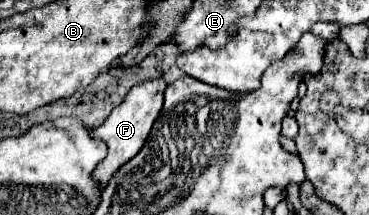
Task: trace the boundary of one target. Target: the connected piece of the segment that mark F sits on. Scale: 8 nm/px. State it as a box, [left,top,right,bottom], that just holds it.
[93,79,167,187]

